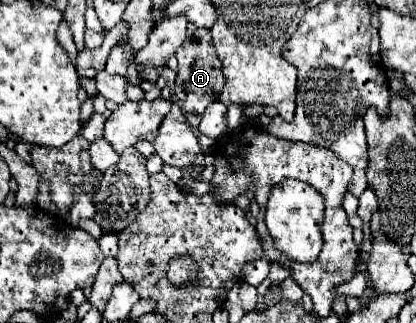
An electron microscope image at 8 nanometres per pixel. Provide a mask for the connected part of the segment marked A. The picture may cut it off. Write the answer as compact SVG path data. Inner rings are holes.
M195 24L187 26L187 38L185 42L177 48L177 60L179 60L179 72L175 80L175 96L181 102L181 110L191 126L197 126L201 120L203 110L215 102L225 86L225 76L221 68L221 60L215 52L211 32L207 28L197 28Z

